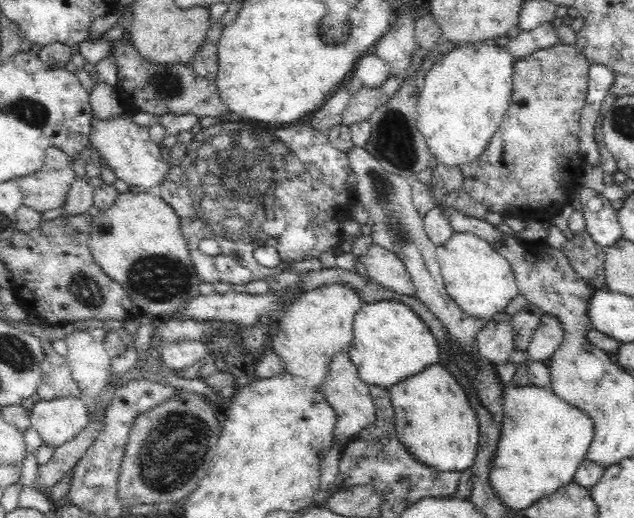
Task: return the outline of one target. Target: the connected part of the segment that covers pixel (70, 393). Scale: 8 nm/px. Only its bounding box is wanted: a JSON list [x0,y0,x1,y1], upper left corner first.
[36,342,83,401]

